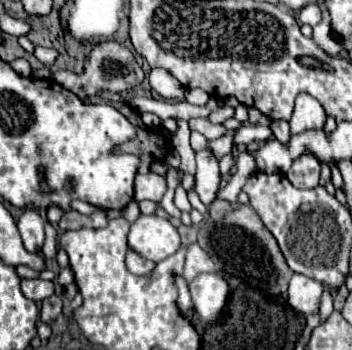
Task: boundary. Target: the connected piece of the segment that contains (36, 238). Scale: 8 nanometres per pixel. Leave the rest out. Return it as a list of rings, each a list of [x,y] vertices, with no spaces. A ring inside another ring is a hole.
[[[35,208],[23,210],[21,218],[17,220],[17,228],[19,228],[19,234],[23,238],[23,246],[27,250],[31,250],[31,252],[41,250],[43,240],[45,240],[43,224],[45,224],[45,218],[41,216],[39,210],[35,210]]]

